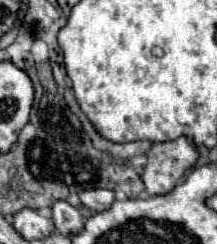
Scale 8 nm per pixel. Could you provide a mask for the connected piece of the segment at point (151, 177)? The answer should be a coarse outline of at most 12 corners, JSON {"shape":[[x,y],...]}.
{"shape":[[189,137],[153,143],[143,171],[149,195],[169,193],[195,167]]}

